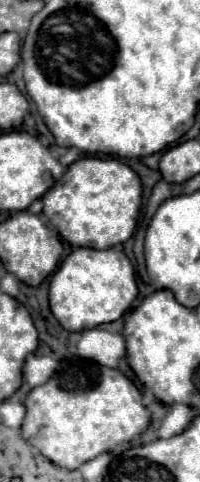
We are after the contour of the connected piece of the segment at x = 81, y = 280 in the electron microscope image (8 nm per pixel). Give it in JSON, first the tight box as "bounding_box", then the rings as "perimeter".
{"bounding_box":[49,250,137,332],"perimeter":[[[73,250],[57,268],[49,284],[49,306],[59,324],[69,332],[81,332],[119,320],[137,298],[135,272],[123,250]]]}

